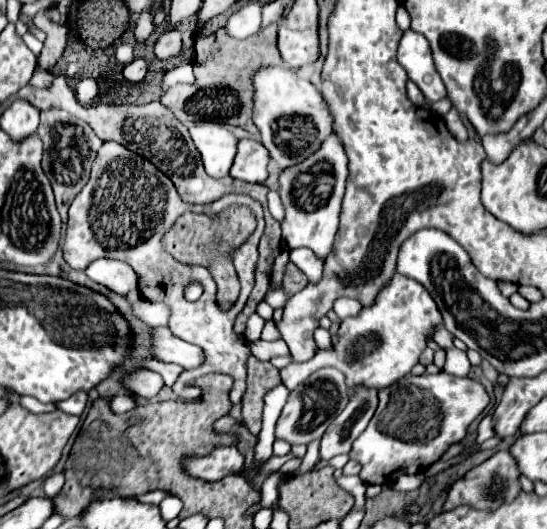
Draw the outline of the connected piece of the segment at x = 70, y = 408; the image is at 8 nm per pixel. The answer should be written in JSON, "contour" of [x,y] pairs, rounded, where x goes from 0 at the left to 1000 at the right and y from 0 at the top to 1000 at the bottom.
{"contour":[[[146,741],[146,745],[135,745],[128,756],[106,760],[102,771],[113,775],[113,779],[121,779],[121,783],[139,783],[139,786],[146,786],[146,783],[154,779],[154,771],[157,771],[157,752],[161,752],[161,745],[157,745],[157,741]]]}

